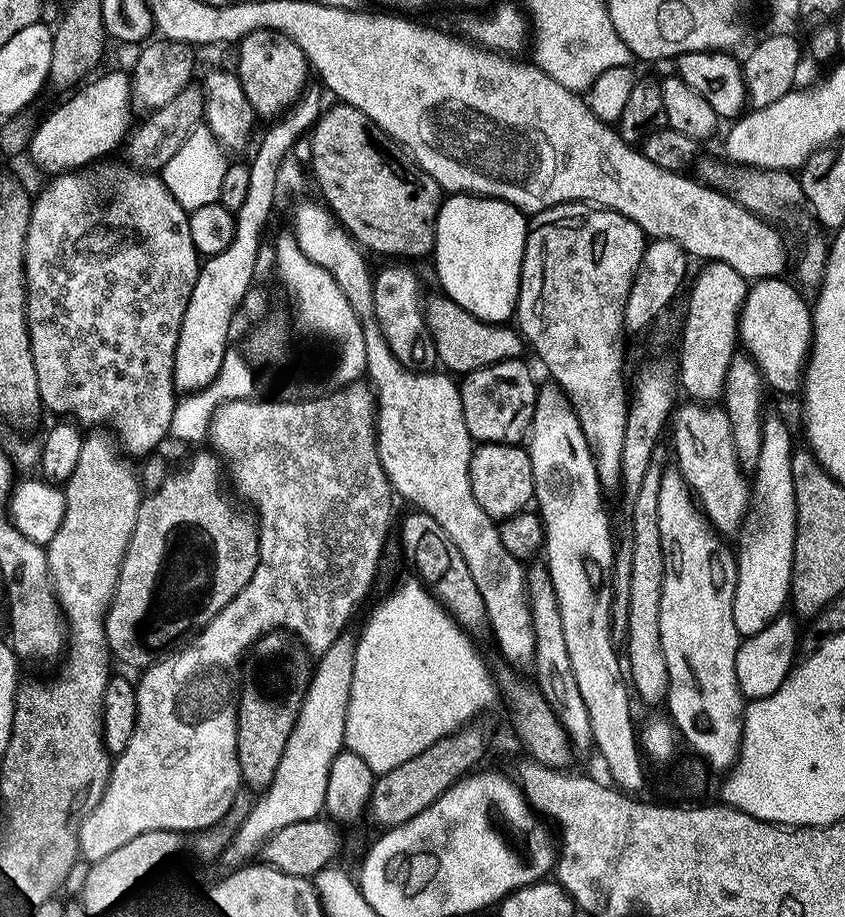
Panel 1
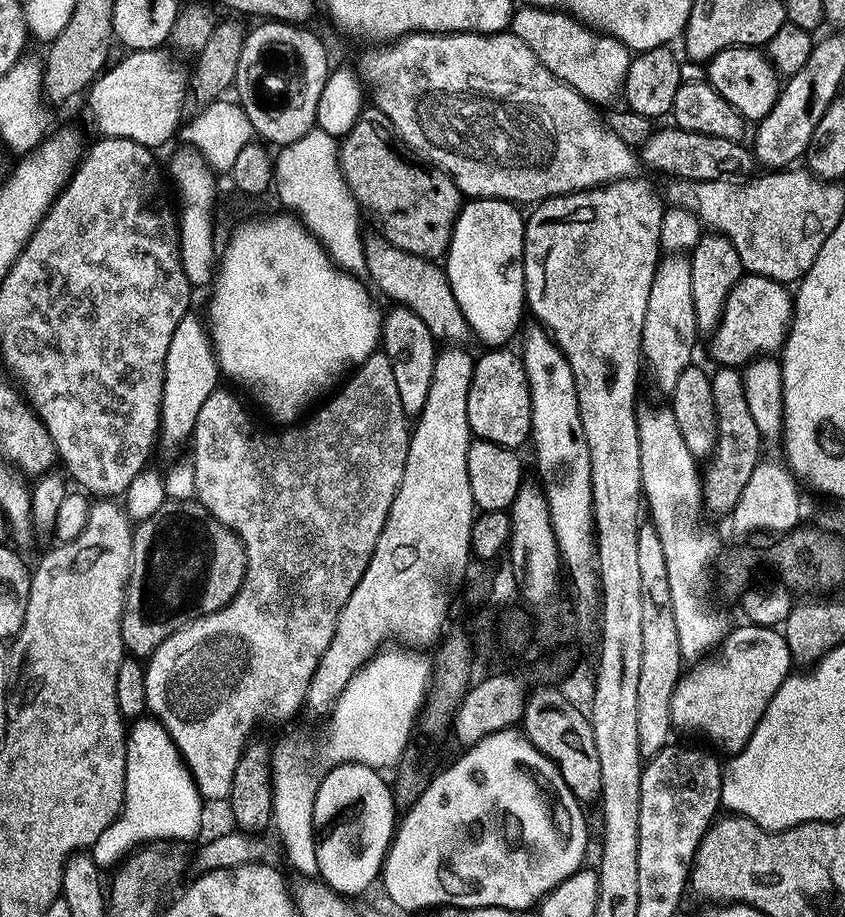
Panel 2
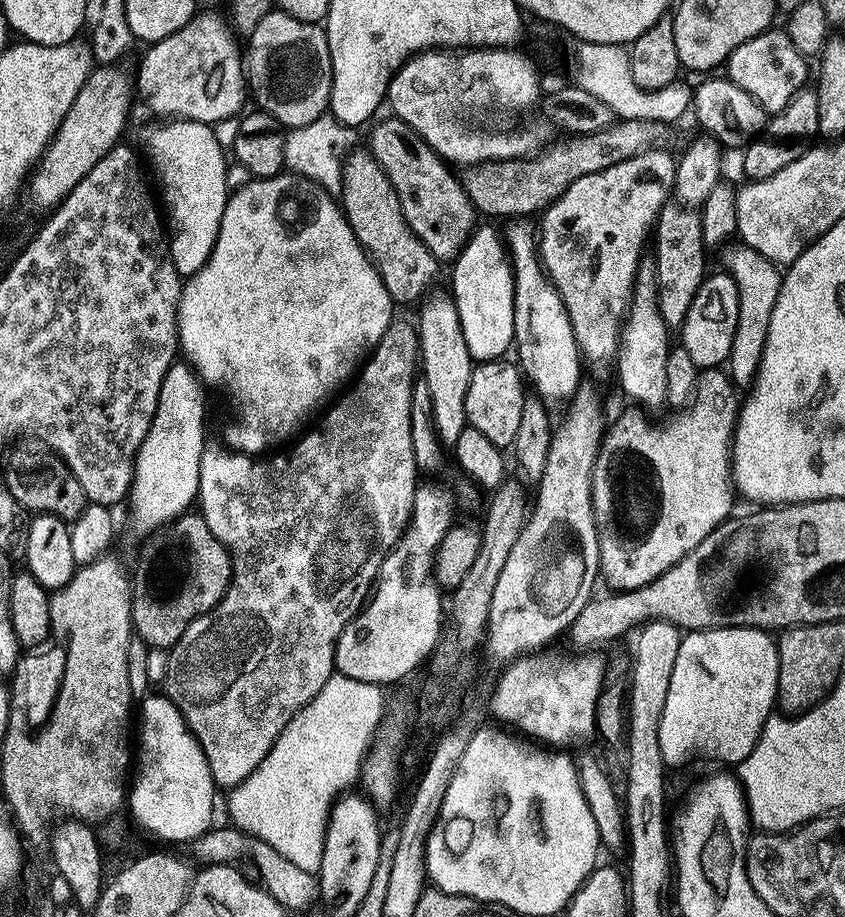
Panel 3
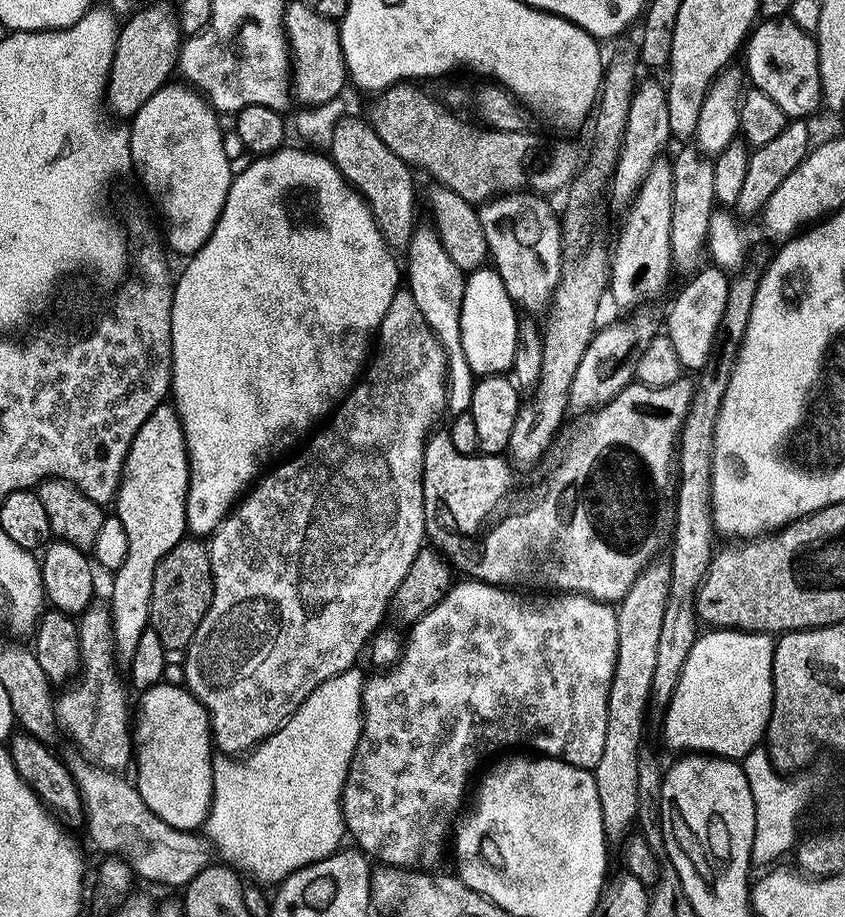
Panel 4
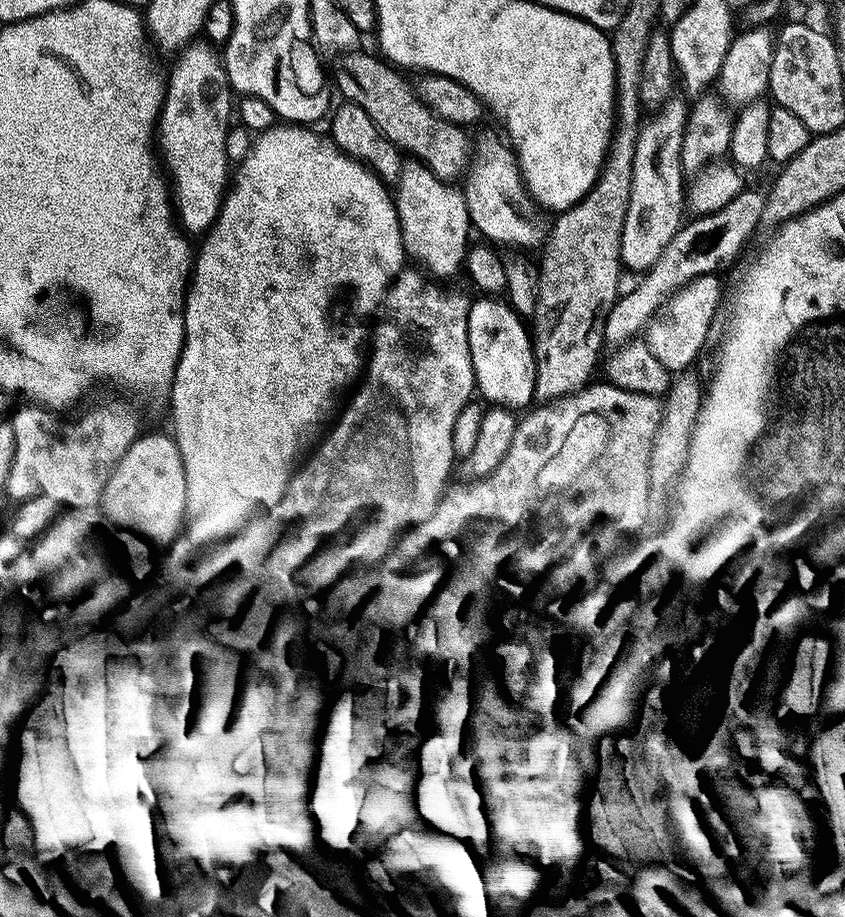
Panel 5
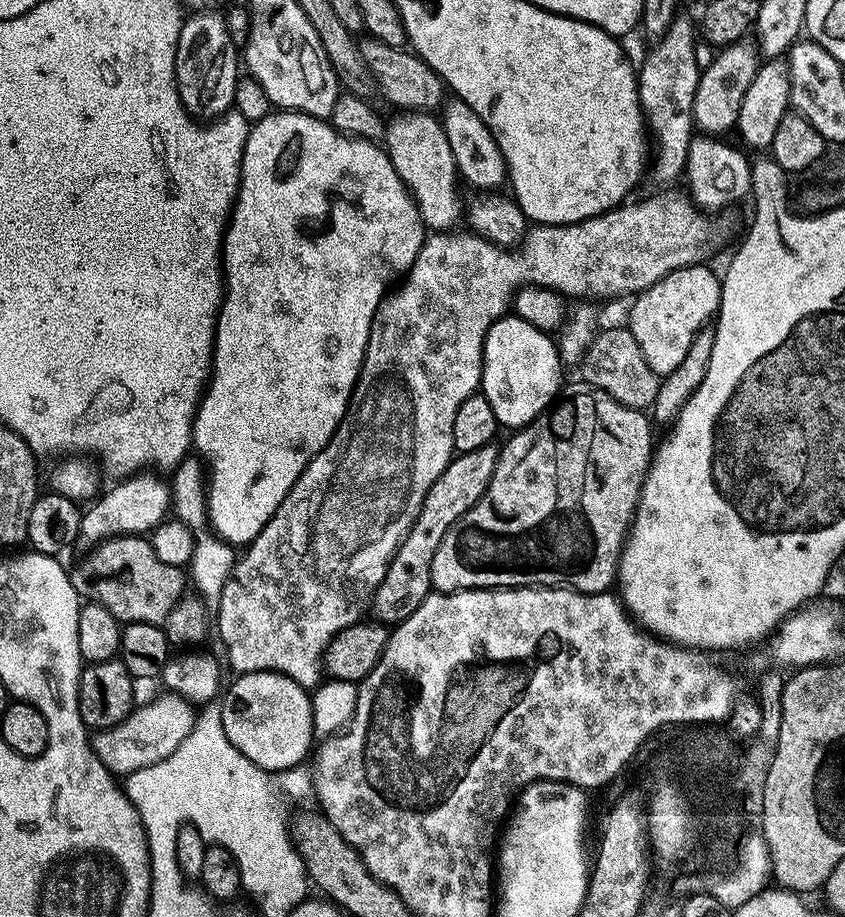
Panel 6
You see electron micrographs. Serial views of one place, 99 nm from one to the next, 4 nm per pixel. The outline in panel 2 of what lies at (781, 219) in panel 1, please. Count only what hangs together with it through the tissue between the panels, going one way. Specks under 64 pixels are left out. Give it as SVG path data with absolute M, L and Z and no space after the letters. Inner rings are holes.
M660 128L649 135L645 144L639 145L638 160L641 165L653 168L656 172L665 172L668 176L681 176L684 182L701 180L719 180L725 174L736 174L743 168L753 167L754 156L743 148L743 143L730 138L714 138L710 134L698 134L694 130Z

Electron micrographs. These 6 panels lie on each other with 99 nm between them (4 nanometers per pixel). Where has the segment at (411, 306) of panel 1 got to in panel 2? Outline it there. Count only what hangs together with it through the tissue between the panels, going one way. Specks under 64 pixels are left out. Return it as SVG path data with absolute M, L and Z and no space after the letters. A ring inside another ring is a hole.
M393 307L393 312L382 320L382 348L392 361L394 382L398 386L398 398L402 402L405 417L419 417L426 406L426 394L430 394L434 362L438 351L438 340L433 336L426 322L408 307Z

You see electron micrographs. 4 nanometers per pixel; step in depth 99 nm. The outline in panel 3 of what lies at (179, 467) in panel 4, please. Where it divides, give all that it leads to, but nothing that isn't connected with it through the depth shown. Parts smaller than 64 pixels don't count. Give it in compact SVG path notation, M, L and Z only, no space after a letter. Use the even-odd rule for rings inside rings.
M173 362L170 370L166 370L166 378L162 378L162 390L158 390L158 406L154 410L154 418L150 422L150 430L146 430L146 438L142 438L142 446L136 455L136 465L132 468L131 491L126 497L126 505L132 511L132 528L136 532L151 534L164 527L171 520L185 515L188 508L193 507L200 491L200 459L206 447L204 441L204 392L205 385L197 376L192 365L187 362Z

